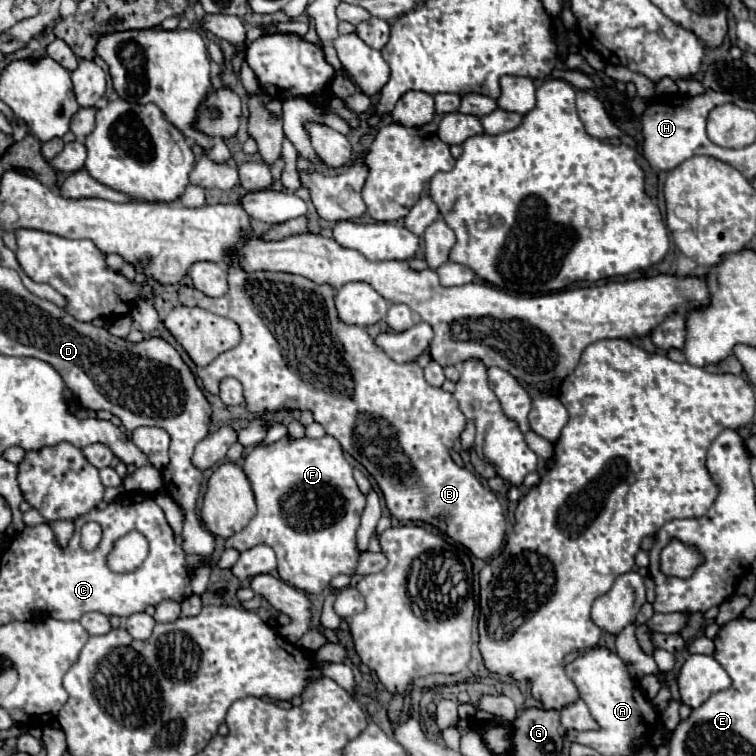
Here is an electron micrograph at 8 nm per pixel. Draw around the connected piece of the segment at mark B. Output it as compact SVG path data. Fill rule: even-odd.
M231 265L227 295L213 299L181 285L179 301L181 305L197 305L215 315L225 315L241 327L241 343L197 371L205 390L217 395L221 379L235 377L243 385L245 407L253 415L283 409L311 411L325 433L335 437L341 443L341 449L351 453L373 475L391 517L399 521L429 523L467 547L479 559L491 557L502 547L505 519L501 503L475 473L455 465L451 459L451 447L467 423L457 399L439 387L431 387L417 363L399 365L389 359L363 327L341 323L333 303L333 287L317 285L305 277L289 273L245 273ZM401 467L413 467L409 481L401 481Z

